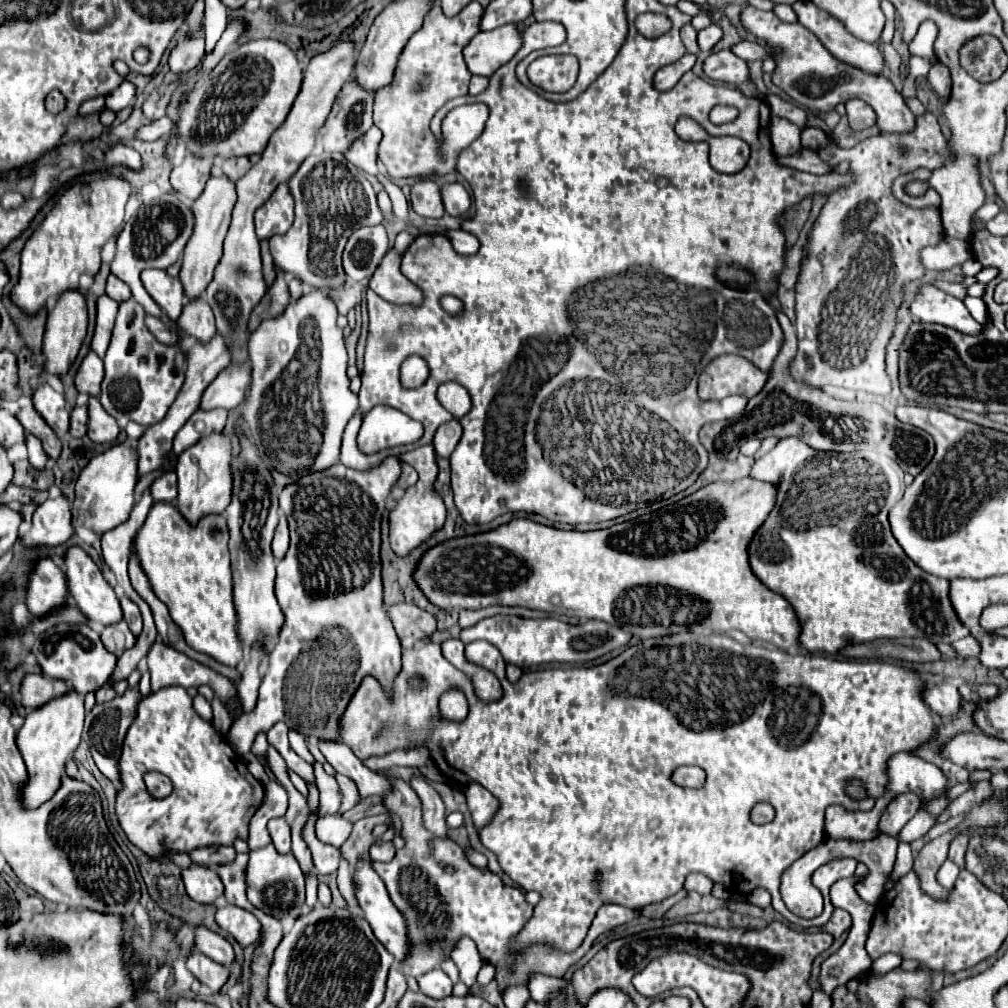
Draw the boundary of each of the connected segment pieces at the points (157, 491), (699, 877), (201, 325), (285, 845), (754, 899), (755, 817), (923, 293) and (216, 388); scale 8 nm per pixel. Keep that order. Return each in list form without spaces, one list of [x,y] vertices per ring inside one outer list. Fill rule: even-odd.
[[[174,472],[162,474],[160,478],[156,478],[156,480],[152,482],[150,490],[152,490],[154,500],[168,500],[168,502],[174,502],[174,500],[176,500],[176,496],[178,496],[176,474],[174,474]]]
[[[691,873],[686,878],[686,884],[684,884],[684,890],[688,892],[698,892],[701,895],[708,895],[713,888],[713,882],[702,873]]]
[[[202,298],[190,300],[176,322],[188,336],[202,342],[210,340],[216,334],[214,312],[210,312],[210,306]]]
[[[274,818],[268,822],[268,832],[272,838],[272,844],[278,848],[278,852],[288,854],[290,852],[290,826],[284,818]]]
[[[756,888],[754,892],[748,894],[748,900],[750,900],[752,904],[756,904],[756,906],[766,908],[766,906],[770,904],[770,894],[768,894],[768,890],[764,890],[764,888]]]
[[[758,804],[756,808],[752,808],[752,822],[754,824],[766,824],[774,818],[774,810],[766,804]]]
[[[922,284],[912,298],[912,316],[922,322],[946,324],[964,334],[978,334],[982,326],[968,314],[962,300],[938,290],[932,284]]]
[[[248,362],[230,364],[206,388],[200,408],[202,410],[212,410],[212,408],[232,410],[242,402],[242,398],[248,392],[248,386],[250,386],[250,364]]]

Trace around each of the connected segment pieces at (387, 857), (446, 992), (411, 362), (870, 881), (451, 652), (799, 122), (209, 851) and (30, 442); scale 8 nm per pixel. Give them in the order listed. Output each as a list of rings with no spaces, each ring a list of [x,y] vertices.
[[[376,840],[372,846],[370,846],[370,858],[372,860],[378,860],[378,862],[390,862],[396,854],[396,848],[392,842],[382,842],[382,840]]]
[[[440,968],[422,974],[418,978],[418,984],[420,984],[420,992],[430,998],[446,998],[452,994],[452,980]]]
[[[410,356],[400,370],[402,376],[402,386],[404,388],[416,388],[420,384],[424,384],[424,380],[428,378],[428,366],[422,358],[418,356]]]
[[[868,876],[868,878],[858,880],[858,884],[856,884],[858,896],[860,896],[864,902],[876,904],[876,902],[878,902],[878,896],[880,896],[880,892],[882,892],[882,880],[884,880],[884,876]]]
[[[446,640],[442,642],[442,654],[444,658],[458,670],[462,670],[469,676],[474,676],[477,673],[477,668],[472,663],[466,660],[464,656],[464,644],[460,640]]]
[[[769,95],[766,98],[769,102],[771,116],[786,118],[800,128],[804,128],[807,123],[807,113],[789,101],[781,99],[777,95]]]
[[[214,846],[214,848],[198,848],[190,854],[192,862],[196,866],[204,866],[204,868],[216,868],[220,864],[230,864],[230,860],[234,860],[236,850],[234,848],[226,848],[226,846]]]
[[[26,436],[26,446],[28,446],[28,460],[30,460],[30,464],[34,466],[34,468],[44,468],[46,466],[46,462],[48,462],[48,456],[44,454],[44,450],[42,450],[42,444],[40,444],[40,440],[36,438],[36,436]]]

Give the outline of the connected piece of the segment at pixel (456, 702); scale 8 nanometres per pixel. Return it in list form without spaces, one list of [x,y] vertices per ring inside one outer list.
[[[450,688],[440,696],[440,718],[462,722],[468,716],[468,700],[460,688]]]

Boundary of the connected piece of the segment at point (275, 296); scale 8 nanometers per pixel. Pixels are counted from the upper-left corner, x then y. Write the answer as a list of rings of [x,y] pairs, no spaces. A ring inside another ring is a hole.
[[[274,266],[274,272],[278,272],[276,280],[272,286],[268,286],[268,292],[266,296],[254,306],[252,314],[250,314],[250,320],[248,320],[248,334],[254,332],[254,328],[258,328],[258,324],[266,318],[272,318],[272,316],[278,316],[288,300],[290,300],[290,292],[288,292],[288,284],[286,284],[286,274]]]

